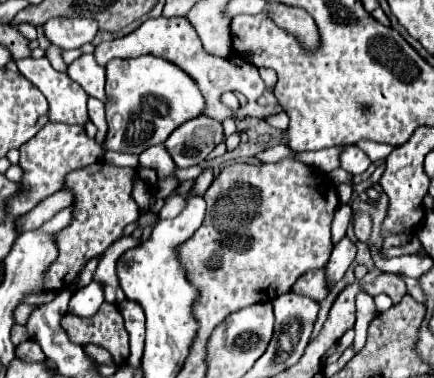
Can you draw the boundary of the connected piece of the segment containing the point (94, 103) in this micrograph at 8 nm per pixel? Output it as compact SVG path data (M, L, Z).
M88 98L88 114L90 114L90 120L94 122L94 126L98 128L98 134L96 134L96 142L102 144L104 136L106 136L106 120L104 120L104 106L102 106L102 100L98 98Z

